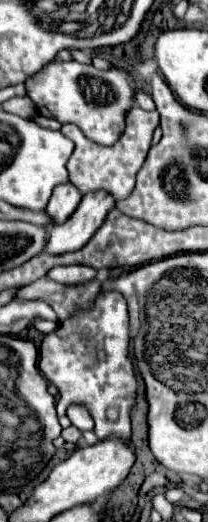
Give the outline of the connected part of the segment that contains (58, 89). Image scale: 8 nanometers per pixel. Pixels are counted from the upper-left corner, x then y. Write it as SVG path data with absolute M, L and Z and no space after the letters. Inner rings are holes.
M55 60L51 64L47 64L45 68L41 68L39 72L35 72L33 76L29 76L29 80L25 80L25 90L27 96L37 104L39 112L45 116L45 110L59 120L61 124L77 124L83 134L103 146L111 146L119 140L119 136L125 130L125 114L127 110L133 106L133 94L135 88L131 84L131 76L125 70L119 68L111 68L111 70L97 70L95 66L85 66L79 62L61 62ZM79 78L99 78L105 86L109 86L111 90L111 100L107 102L91 102L85 96L85 88L79 86Z

